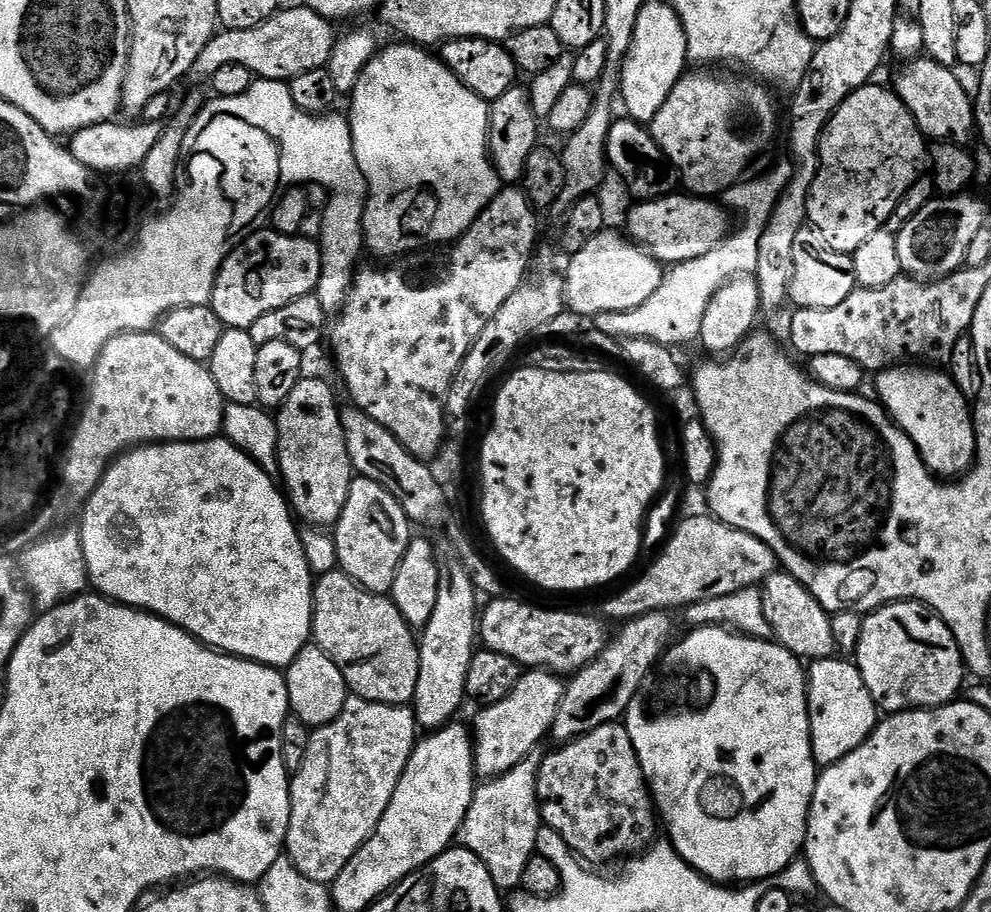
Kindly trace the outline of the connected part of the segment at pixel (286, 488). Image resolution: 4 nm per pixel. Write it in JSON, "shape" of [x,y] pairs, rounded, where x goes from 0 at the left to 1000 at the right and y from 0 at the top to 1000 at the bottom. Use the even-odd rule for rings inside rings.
{"shape":[[[304,416],[279,456],[286,538],[296,563],[307,569],[308,576],[323,581],[334,580],[342,572],[357,525],[343,462],[345,447],[339,444],[335,430],[336,422]]]}

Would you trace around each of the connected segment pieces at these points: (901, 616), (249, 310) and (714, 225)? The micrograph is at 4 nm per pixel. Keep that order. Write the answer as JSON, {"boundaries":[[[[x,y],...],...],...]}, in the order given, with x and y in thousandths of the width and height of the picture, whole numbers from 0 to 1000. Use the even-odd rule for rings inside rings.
{"boundaries":[[[[908,658],[905,662],[895,662],[885,671],[875,672],[870,686],[870,700],[866,700],[862,716],[862,727],[885,777],[892,783],[919,781],[925,776],[949,776],[962,771],[970,762],[969,753],[975,742],[973,719],[969,716],[963,695],[957,690],[957,683],[925,658]]],[[[259,252],[250,263],[244,264],[226,285],[212,336],[216,344],[230,360],[253,360],[260,349],[281,340],[306,325],[318,321],[325,300],[325,279],[318,262],[310,263],[307,257],[287,259],[277,252]]],[[[697,213],[686,214],[643,223],[642,229],[634,237],[633,258],[671,292],[691,289],[716,279],[716,274],[725,271],[737,253],[735,241],[731,238],[732,229],[726,223],[723,225],[717,218]]]]}

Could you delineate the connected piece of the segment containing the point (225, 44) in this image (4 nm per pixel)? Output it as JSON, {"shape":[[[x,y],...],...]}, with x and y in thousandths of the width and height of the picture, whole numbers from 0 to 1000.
{"shape":[[[306,7],[289,9],[280,12],[259,31],[219,34],[204,59],[200,59],[192,80],[193,87],[210,90],[216,81],[220,81],[220,77],[224,77],[224,72],[248,72],[255,84],[293,90],[311,79],[330,75],[341,43],[341,35],[335,32],[338,31],[336,23]]]}

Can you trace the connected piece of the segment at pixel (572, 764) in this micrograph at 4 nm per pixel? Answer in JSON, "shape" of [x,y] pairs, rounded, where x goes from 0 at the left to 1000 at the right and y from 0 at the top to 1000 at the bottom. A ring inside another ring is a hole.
{"shape":[[[621,792],[605,795],[602,799],[596,800],[590,807],[584,807],[582,811],[575,811],[561,818],[561,821],[550,831],[545,838],[545,843],[539,846],[539,877],[545,884],[545,898],[548,907],[559,910],[571,923],[571,928],[577,933],[577,938],[584,941],[590,948],[605,950],[601,947],[614,947],[617,943],[622,943],[625,939],[638,941],[643,936],[649,935],[658,929],[663,920],[664,912],[664,891],[658,875],[658,870],[654,866],[654,857],[650,854],[650,845],[644,836],[644,827],[640,822],[640,814],[636,814],[636,805],[629,793]]]}

